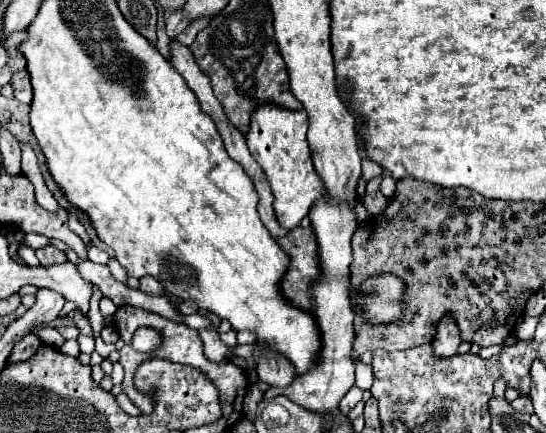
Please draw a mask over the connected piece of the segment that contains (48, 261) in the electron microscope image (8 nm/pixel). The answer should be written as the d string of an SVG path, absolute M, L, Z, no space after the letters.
M46 245L44 249L38 249L38 259L40 259L40 265L42 267L50 267L50 265L56 265L56 263L66 263L68 257L64 251L56 249L54 245Z

